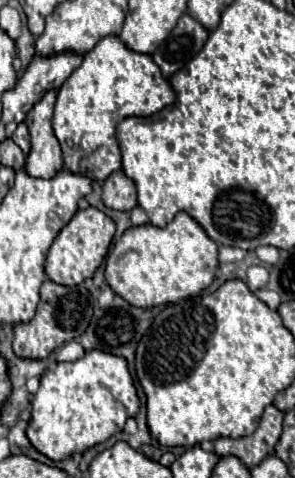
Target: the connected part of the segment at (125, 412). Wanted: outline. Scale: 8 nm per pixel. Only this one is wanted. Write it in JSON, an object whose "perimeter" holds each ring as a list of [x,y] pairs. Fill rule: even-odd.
{"perimeter":[[[86,351],[82,359],[58,363],[40,379],[40,387],[32,401],[32,419],[26,429],[30,443],[46,457],[60,461],[72,453],[104,443],[124,429],[128,417],[140,409],[134,379],[124,357],[106,351]]]}

